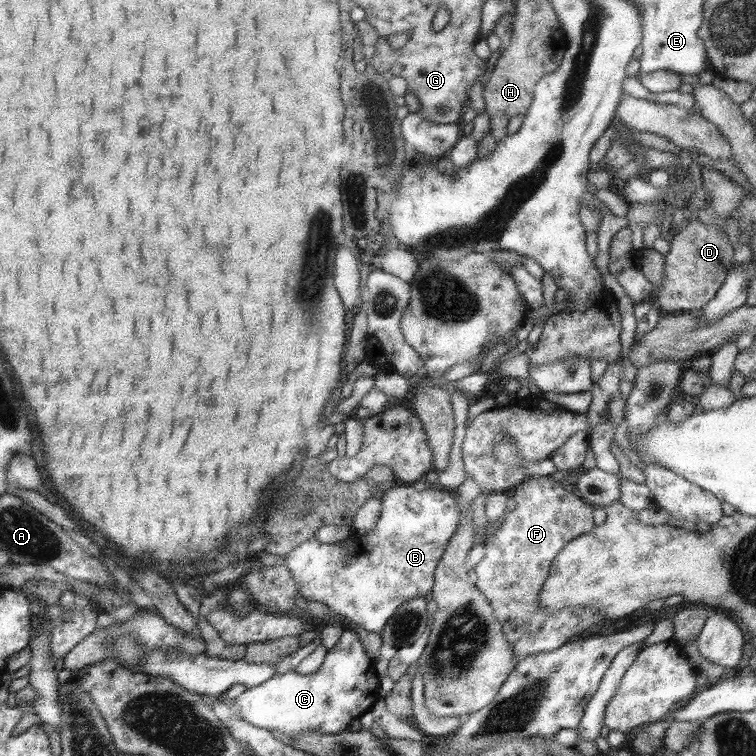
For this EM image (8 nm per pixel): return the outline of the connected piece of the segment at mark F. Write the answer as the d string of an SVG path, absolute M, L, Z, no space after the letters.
M550 476L526 477L508 495L509 508L499 523L485 533L483 558L470 572L473 586L488 600L493 617L501 622L503 636L519 661L529 655L552 651L583 635L599 634L599 630L611 622L601 620L601 616L587 608L563 608L551 614L537 608L541 585L555 556L565 544L595 526L591 505L564 490L561 483Z

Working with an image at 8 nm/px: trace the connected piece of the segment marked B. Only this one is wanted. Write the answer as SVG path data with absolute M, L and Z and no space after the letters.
M403 484L402 486L396 486L395 488L389 488L380 498L380 511L375 527L366 535L360 536L352 533L351 537L347 541L342 540L341 542L334 544L321 544L317 542L312 535L308 540L295 546L295 548L289 552L289 555L285 555L283 566L285 566L285 568L287 568L287 572L291 574L291 580L297 584L297 592L299 592L306 601L319 602L319 604L323 604L327 610L333 612L335 615L338 614L343 616L344 619L347 619L351 624L355 624L355 626L360 627L363 631L367 630L367 632L379 633L380 630L383 629L385 622L389 619L389 616L392 616L393 612L395 612L403 602L406 602L406 600L413 597L428 598L433 584L433 574L437 566L437 562L441 559L445 545L447 545L447 542L451 539L451 535L457 528L459 515L460 510L459 507L457 507L457 501L447 491L440 491L431 487L417 491L410 486L410 484Z

